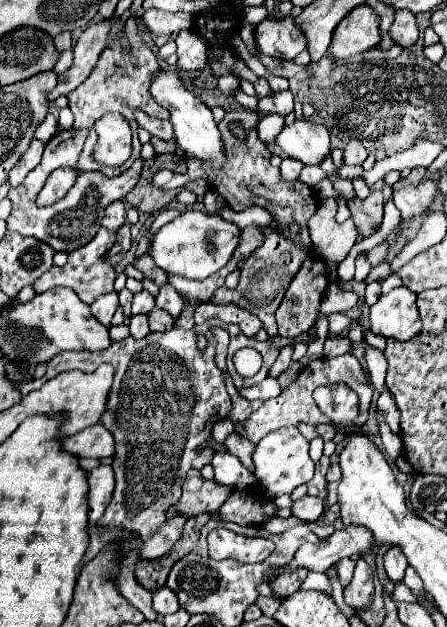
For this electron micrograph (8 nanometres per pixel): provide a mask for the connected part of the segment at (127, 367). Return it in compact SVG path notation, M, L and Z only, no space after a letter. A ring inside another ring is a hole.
M257 224L242 229L240 238L227 266L223 266L209 278L197 282L181 276L169 276L171 286L183 296L185 302L185 308L171 330L165 330L161 334L147 334L141 340L127 336L125 340L111 342L111 346L103 352L61 352L59 356L55 356L55 360L49 362L43 378L29 380L19 390L21 394L37 390L55 374L71 368L93 372L103 362L113 364L115 382L109 392L109 402L107 410L101 416L101 424L115 436L117 452L113 468L117 486L111 504L97 524L119 526L137 532L145 542L145 546L141 548L143 558L159 558L167 554L179 540L179 536L183 536L183 524L187 518L183 514L179 514L179 518L167 518L167 512L171 504L179 502L187 470L191 470L191 466L201 468L203 464L211 462L215 452L205 446L211 438L211 428L217 420L227 418L233 408L231 398L225 390L221 370L215 364L215 338L209 334L209 328L193 324L193 312L197 306L211 302L213 292L225 284L227 274L237 269L240 260L249 258L264 240ZM199 334L207 338L205 350L199 350L197 346Z

